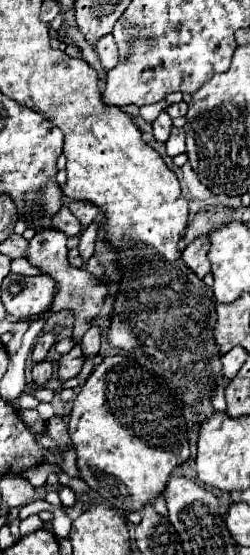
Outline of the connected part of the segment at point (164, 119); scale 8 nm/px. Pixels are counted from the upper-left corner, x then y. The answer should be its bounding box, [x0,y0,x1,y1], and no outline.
[152,111,172,143]

